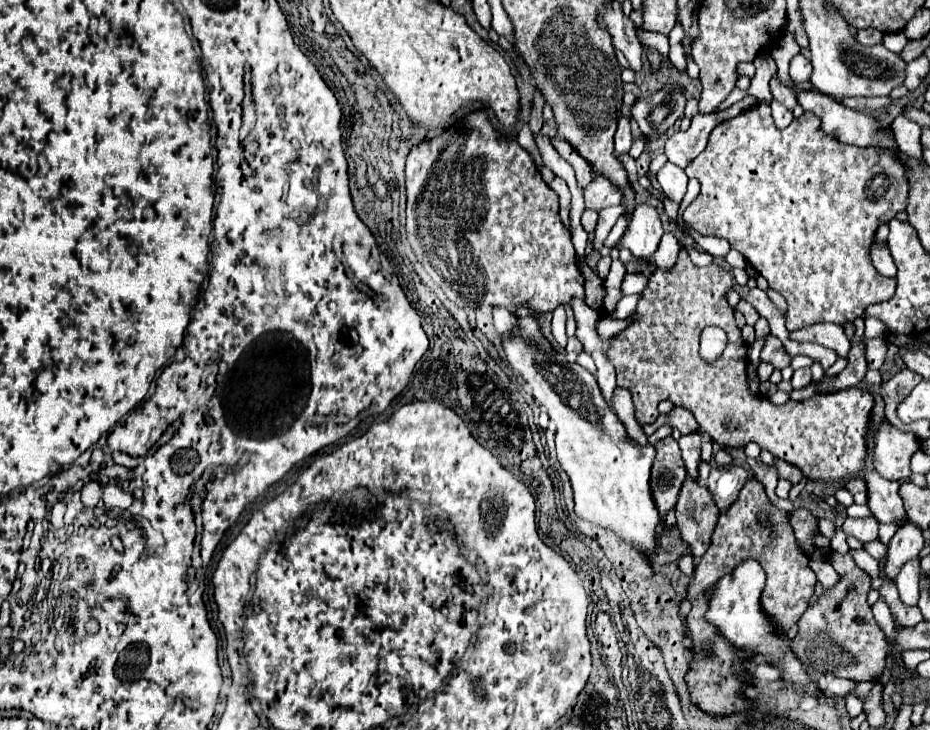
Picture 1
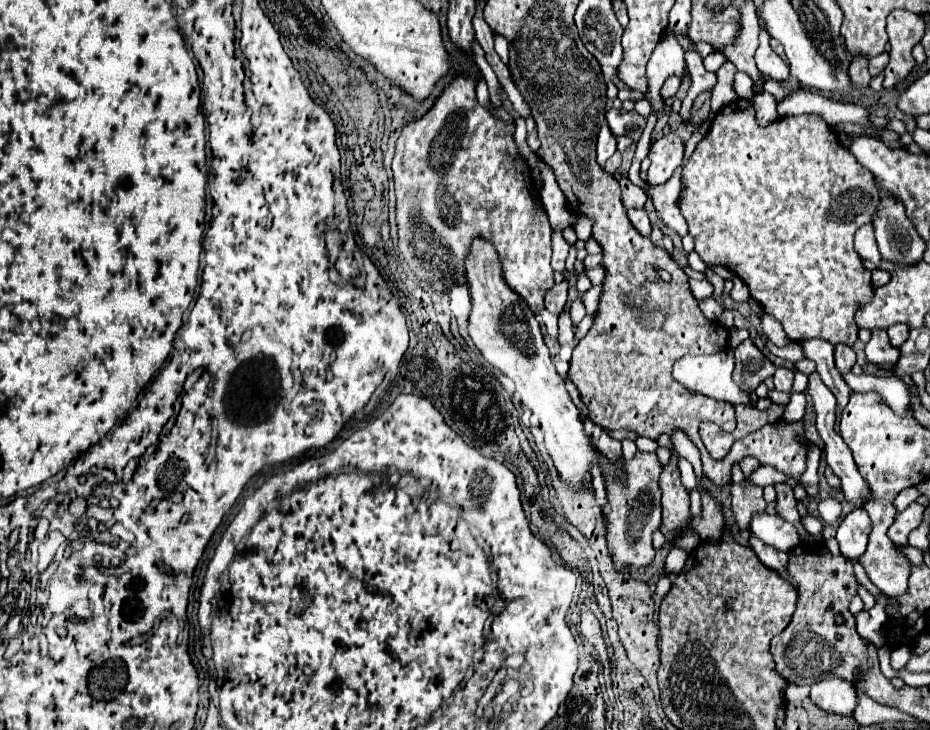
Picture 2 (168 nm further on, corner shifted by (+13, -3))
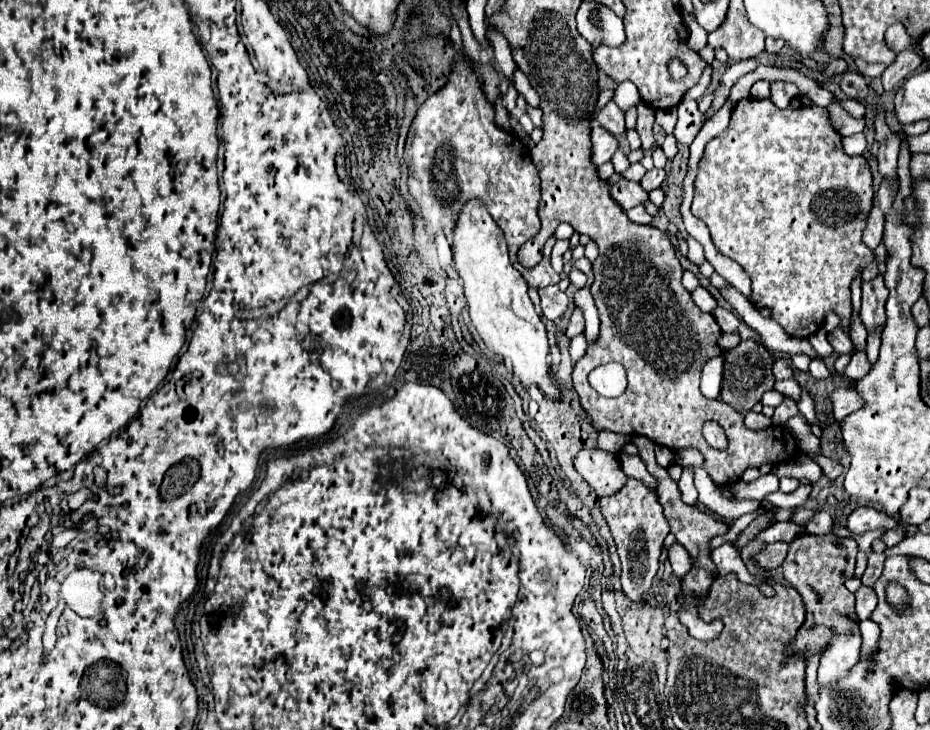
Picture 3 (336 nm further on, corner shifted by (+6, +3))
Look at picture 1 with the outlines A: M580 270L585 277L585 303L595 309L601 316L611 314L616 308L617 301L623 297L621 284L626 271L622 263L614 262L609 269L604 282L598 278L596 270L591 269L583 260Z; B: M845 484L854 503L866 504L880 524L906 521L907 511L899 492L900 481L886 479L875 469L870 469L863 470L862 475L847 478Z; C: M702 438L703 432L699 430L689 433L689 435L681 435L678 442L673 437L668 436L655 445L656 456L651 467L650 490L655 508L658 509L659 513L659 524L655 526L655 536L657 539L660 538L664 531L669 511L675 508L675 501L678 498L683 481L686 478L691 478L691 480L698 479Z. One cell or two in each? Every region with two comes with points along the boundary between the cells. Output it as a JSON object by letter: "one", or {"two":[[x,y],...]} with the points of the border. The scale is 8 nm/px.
{"A":{"two":[[604,282],[605,296],[602,308],[605,314]]},"B":{"two":[[862,475],[866,490],[865,503]]},"C":{"two":[[678,442],[682,460],[687,477]]}}

